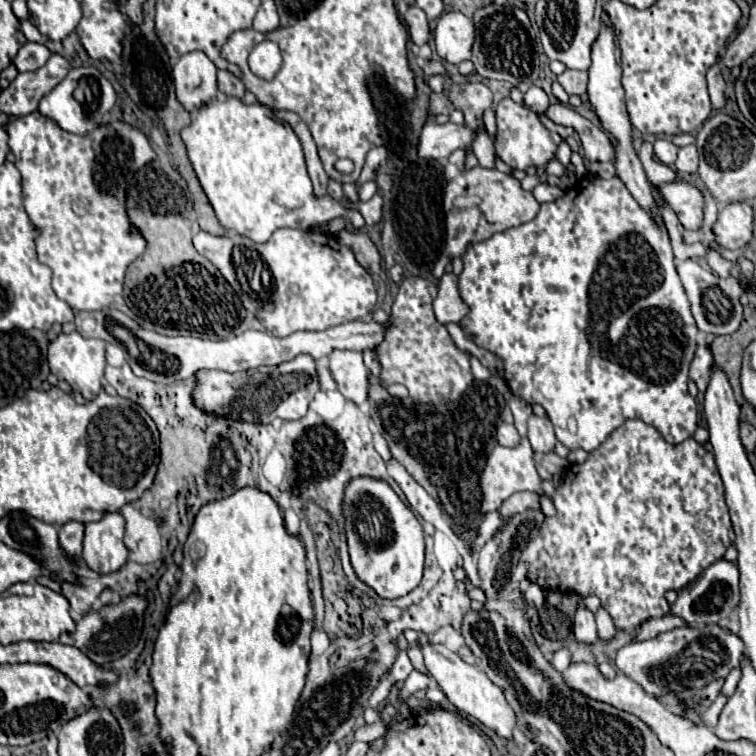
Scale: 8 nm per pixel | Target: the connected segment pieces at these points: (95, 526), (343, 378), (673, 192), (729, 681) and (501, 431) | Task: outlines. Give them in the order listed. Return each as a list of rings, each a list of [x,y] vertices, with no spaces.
[[[120,512],[106,514],[98,522],[86,524],[82,558],[90,570],[98,574],[110,574],[120,570],[128,560],[128,548],[124,546],[124,518]]]
[[[334,350],[330,354],[330,372],[338,384],[338,390],[354,404],[368,400],[368,368],[364,366],[361,352]]]
[[[670,182],[656,186],[656,204],[668,204],[684,228],[696,228],[698,222],[702,224],[704,200],[700,190],[696,190],[692,184]]]
[[[740,670],[730,672],[730,674],[726,676],[726,684],[724,684],[722,692],[724,692],[726,696],[732,696],[732,694],[736,692],[736,688],[738,688],[738,680],[740,680],[740,678],[742,678],[742,672],[740,672]]]
[[[500,424],[498,426],[498,444],[506,448],[514,448],[520,444],[520,434],[514,424]]]

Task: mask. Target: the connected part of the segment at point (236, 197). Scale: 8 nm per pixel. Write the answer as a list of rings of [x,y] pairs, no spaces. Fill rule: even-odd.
[[[234,98],[214,100],[198,110],[192,124],[182,130],[182,136],[200,186],[204,188],[216,212],[216,218],[220,220],[226,232],[236,230],[236,234],[246,236],[254,242],[268,242],[272,232],[278,228],[306,230],[342,216],[342,206],[334,198],[314,194],[310,176],[306,172],[302,146],[294,130],[288,124],[274,118],[266,106],[246,106]]]

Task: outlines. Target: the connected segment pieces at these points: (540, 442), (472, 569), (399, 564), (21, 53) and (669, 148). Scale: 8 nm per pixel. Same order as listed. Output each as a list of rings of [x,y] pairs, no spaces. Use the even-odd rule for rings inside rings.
[[[532,414],[528,420],[528,440],[534,452],[554,452],[556,436],[554,436],[554,426],[550,424],[550,420],[538,418]]]
[[[463,549],[465,554],[463,554],[463,568],[465,569],[469,579],[471,580],[472,584],[478,588],[482,588],[482,580],[478,576],[477,567],[474,563],[474,560],[471,556],[466,554],[466,550]]]
[[[366,478],[350,482],[344,496],[343,512],[344,508],[345,518],[350,516],[350,532],[346,532],[348,552],[358,578],[372,586],[380,598],[400,598],[412,592],[422,580],[424,534],[410,508],[386,482]],[[356,516],[368,528],[374,526],[374,530],[358,532],[358,528],[354,528]]]
[[[26,42],[18,50],[18,56],[14,58],[14,66],[18,68],[18,72],[32,72],[42,68],[48,58],[50,58],[50,50],[44,44]]]
[[[658,138],[658,140],[654,142],[654,156],[656,156],[660,162],[668,164],[668,166],[674,164],[676,152],[678,152],[678,148],[676,148],[670,140],[666,140],[666,138]]]

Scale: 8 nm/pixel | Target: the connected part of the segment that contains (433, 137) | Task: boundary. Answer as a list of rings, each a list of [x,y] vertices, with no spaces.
[[[426,122],[418,140],[418,156],[442,160],[448,158],[456,148],[468,146],[472,138],[474,132],[466,126],[456,126],[452,122],[442,126],[436,122]]]

